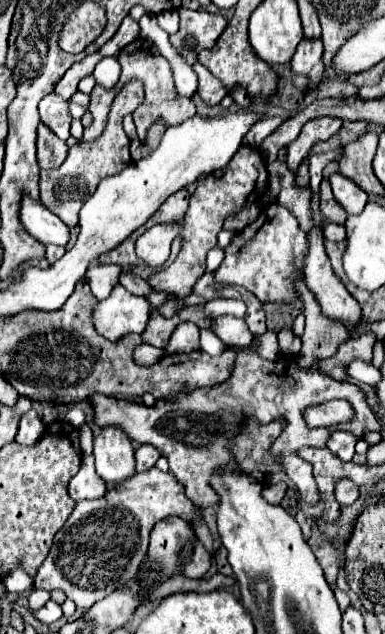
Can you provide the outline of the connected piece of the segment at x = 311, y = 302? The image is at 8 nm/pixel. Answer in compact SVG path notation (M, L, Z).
M298 278L294 282L294 288L304 304L306 316L306 328L300 336L302 350L298 352L296 361L300 368L310 368L315 360L330 358L338 350L338 346L348 338L348 330L340 322L324 318L316 296L304 284L304 278Z

